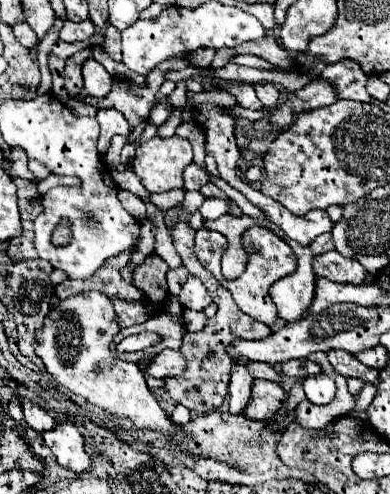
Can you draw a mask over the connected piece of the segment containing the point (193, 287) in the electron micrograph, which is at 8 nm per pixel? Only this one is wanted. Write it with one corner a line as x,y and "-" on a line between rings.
189,276
189,280
181,290
181,304
191,310
205,310
211,302
212,299
209,298
203,282
195,276

